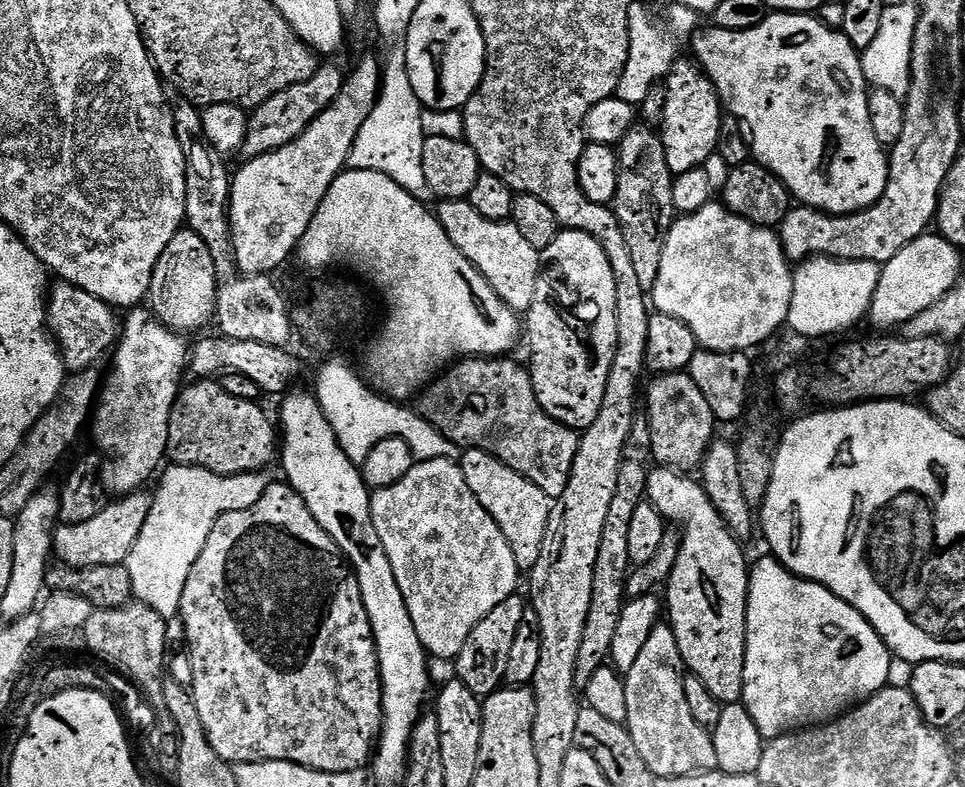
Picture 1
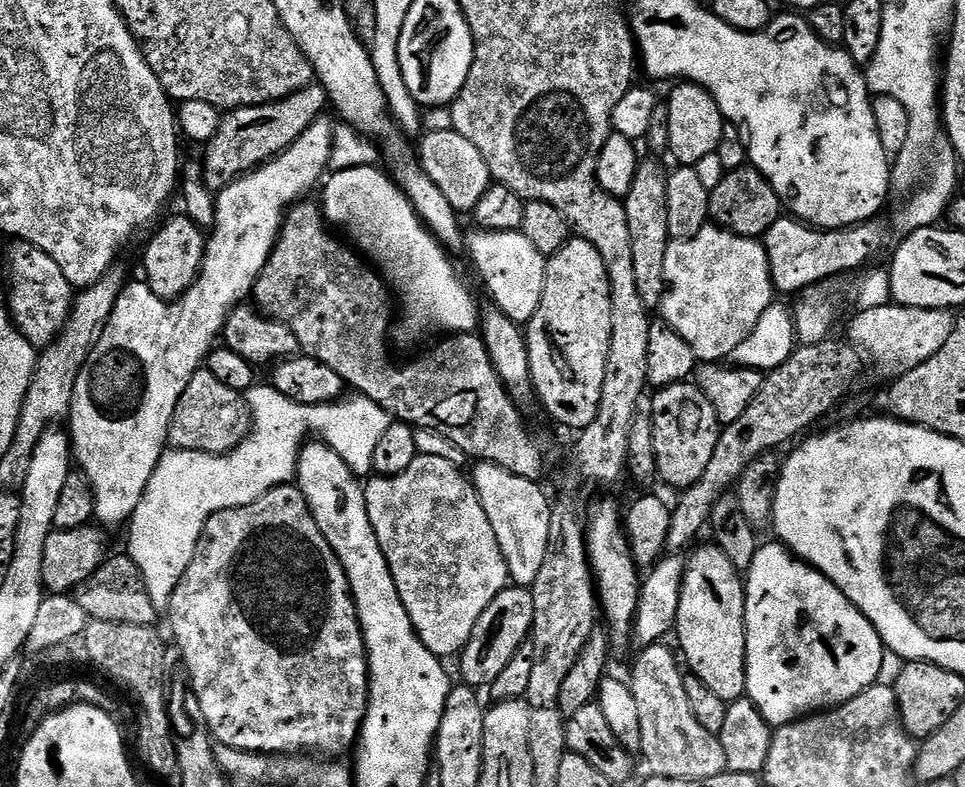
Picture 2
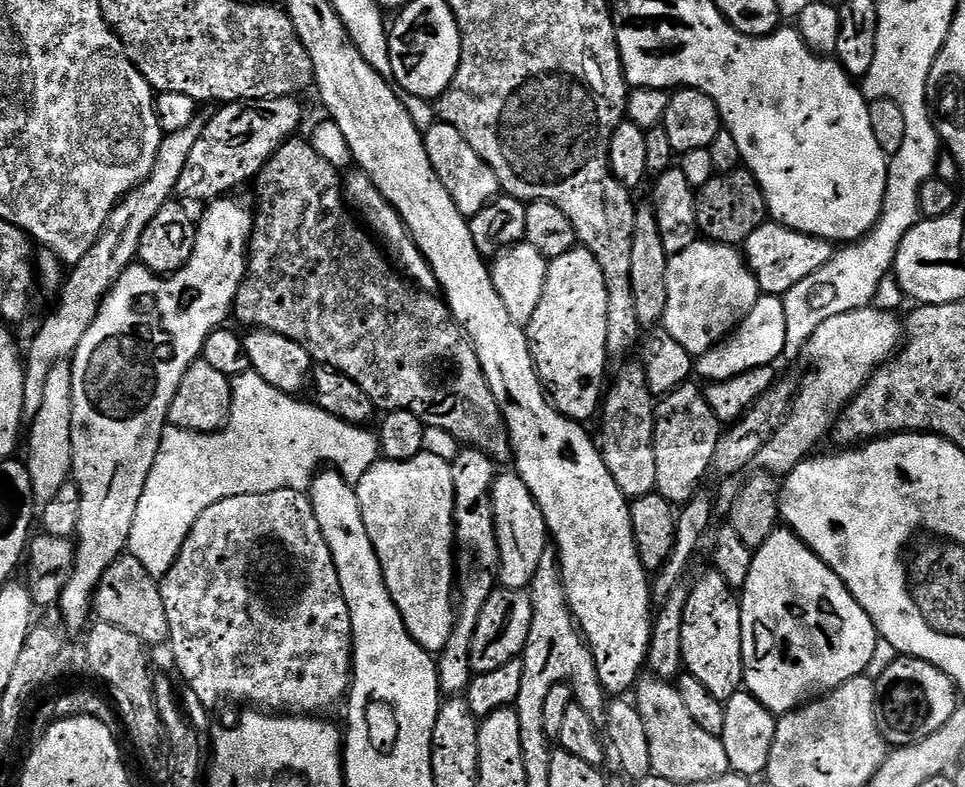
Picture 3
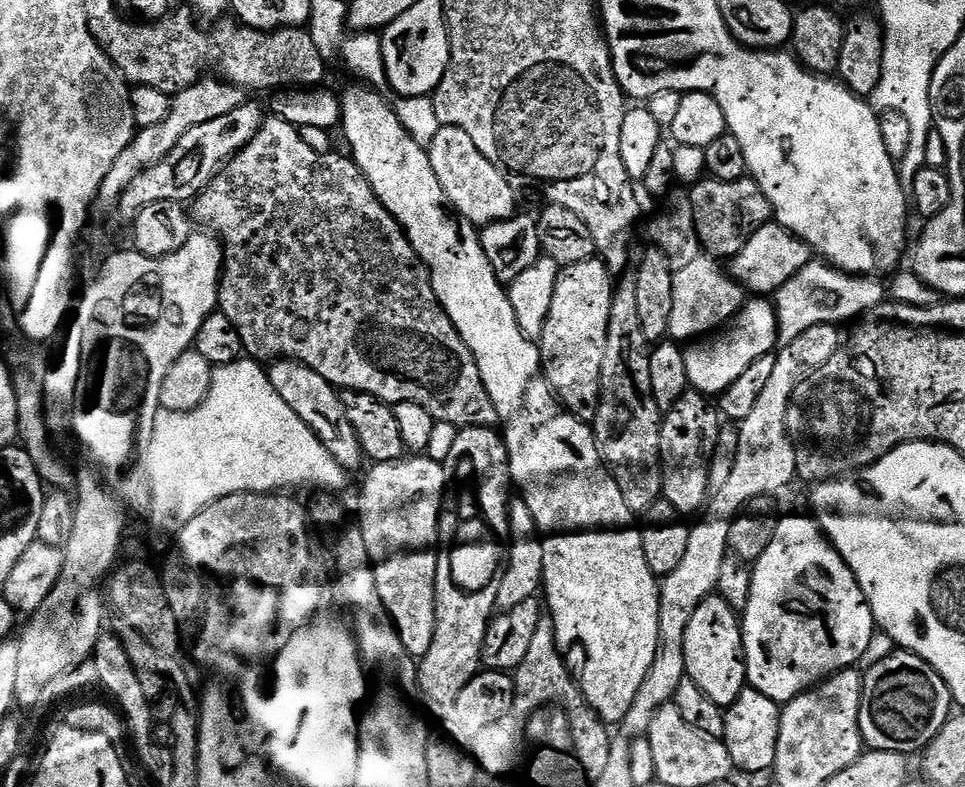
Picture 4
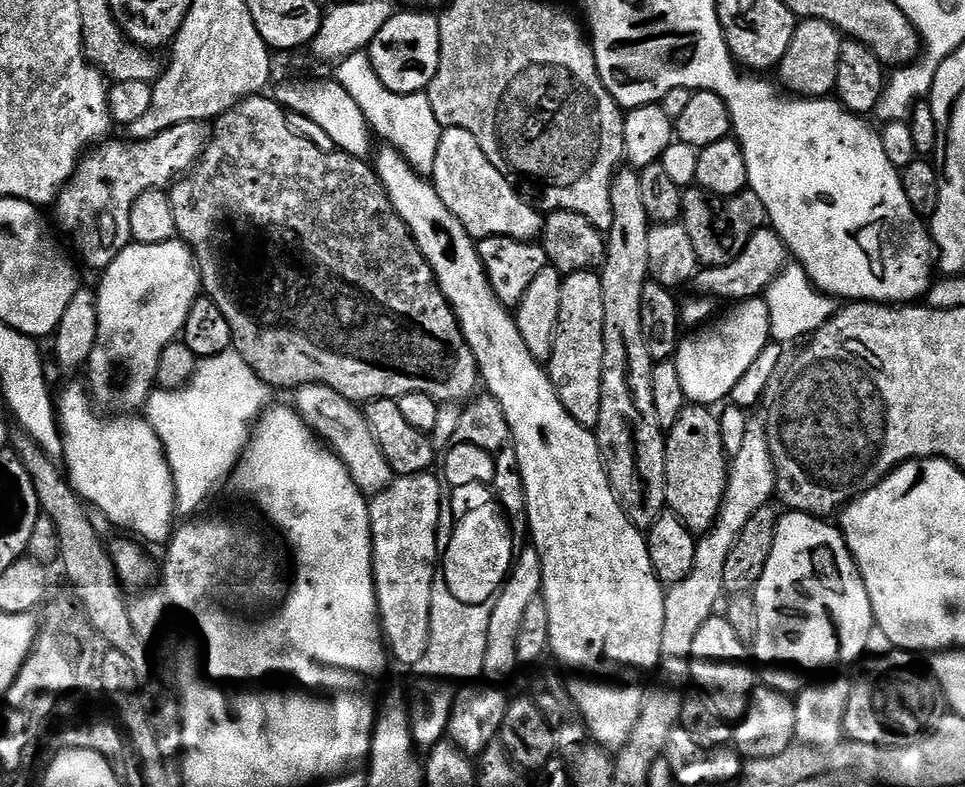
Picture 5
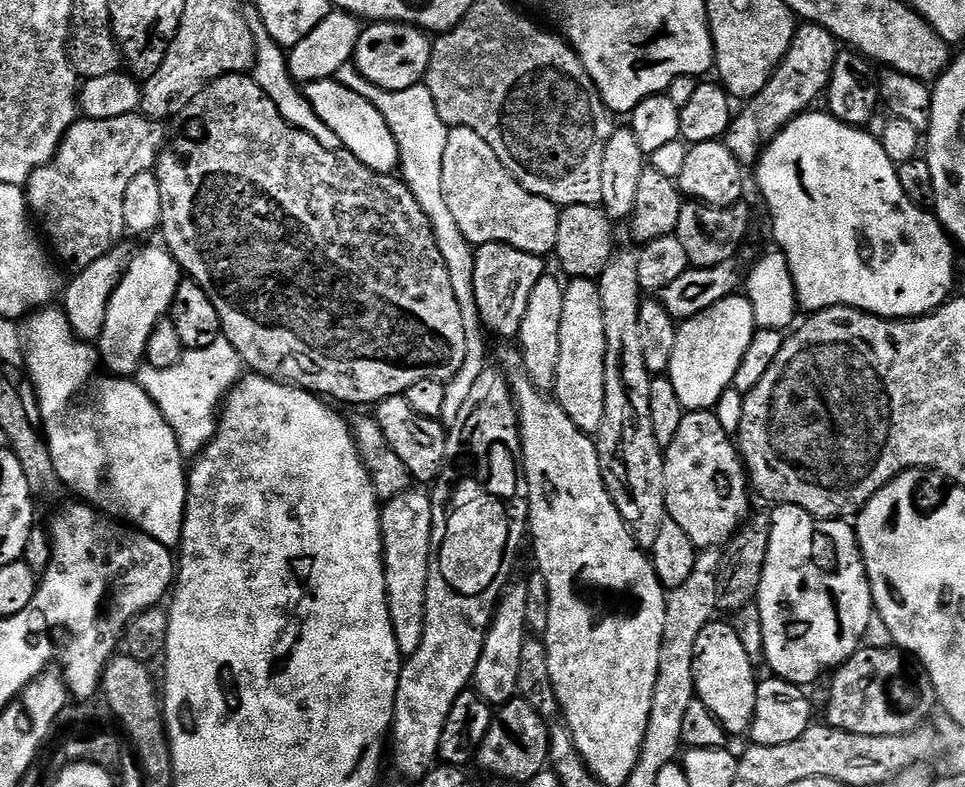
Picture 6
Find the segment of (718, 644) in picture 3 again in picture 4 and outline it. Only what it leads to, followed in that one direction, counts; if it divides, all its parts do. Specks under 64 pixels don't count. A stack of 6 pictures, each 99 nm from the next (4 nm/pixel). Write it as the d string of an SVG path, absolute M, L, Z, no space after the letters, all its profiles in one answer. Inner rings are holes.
M714 594L694 610L690 626L686 626L686 676L712 699L718 707L727 710L746 687L744 667L744 633L741 617L719 594Z

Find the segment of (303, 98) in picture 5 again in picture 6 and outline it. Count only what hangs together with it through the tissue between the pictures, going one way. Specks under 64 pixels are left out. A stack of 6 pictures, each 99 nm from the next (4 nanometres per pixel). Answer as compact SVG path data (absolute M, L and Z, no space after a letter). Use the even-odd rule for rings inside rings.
M315 80L302 88L305 98L310 102L314 114L326 122L334 134L338 134L343 151L349 152L358 162L370 166L375 172L387 172L389 174L397 171L400 163L400 151L398 142L394 142L394 134L390 134L390 126L386 126L386 118L375 108L370 101L362 98L362 94L354 94L346 86L336 81Z

